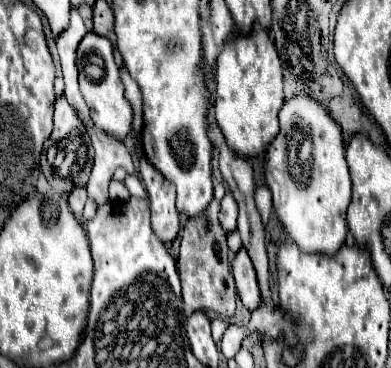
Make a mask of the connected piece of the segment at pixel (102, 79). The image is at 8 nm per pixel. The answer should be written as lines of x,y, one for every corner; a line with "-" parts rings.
88,33
78,45
78,83
80,93
90,107
92,121
98,129
108,133
110,137
124,141
132,131
132,105
124,97
124,83
120,79
120,69
112,57
112,45
106,37
96,33

